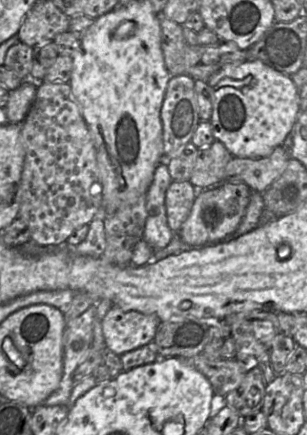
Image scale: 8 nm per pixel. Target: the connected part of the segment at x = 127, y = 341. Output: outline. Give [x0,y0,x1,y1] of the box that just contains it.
[101,306,161,356]

